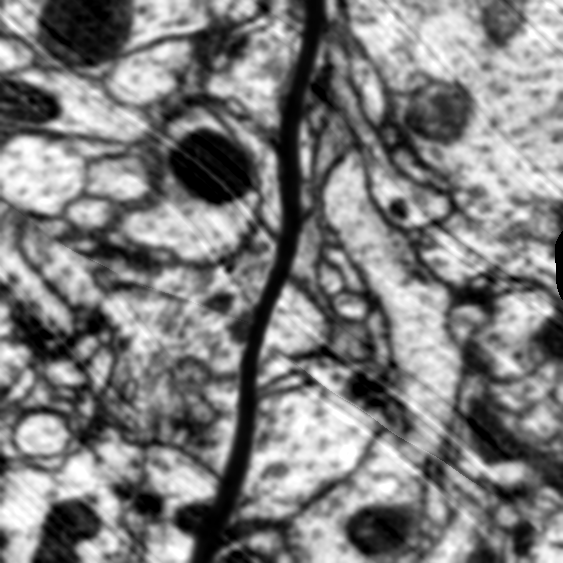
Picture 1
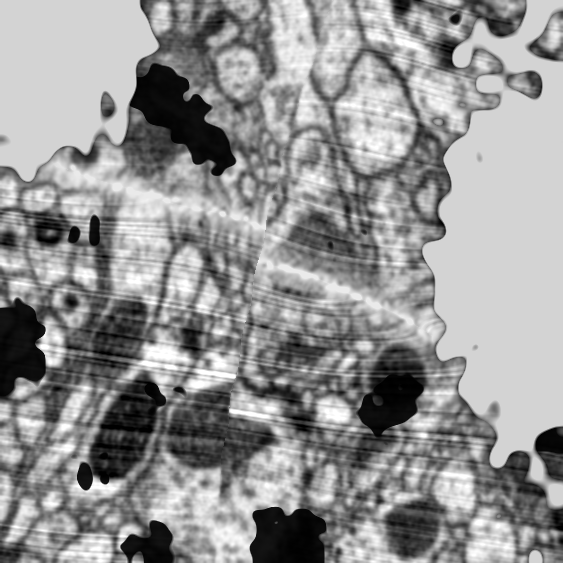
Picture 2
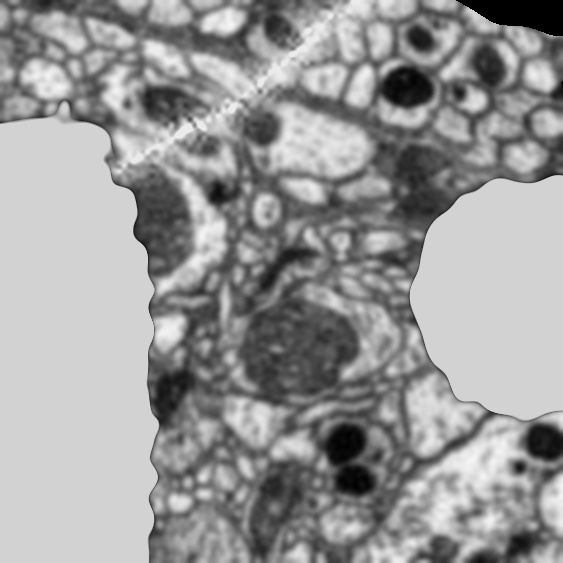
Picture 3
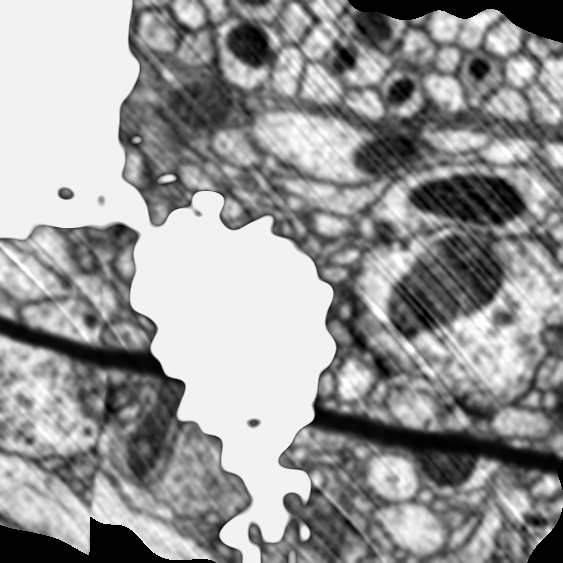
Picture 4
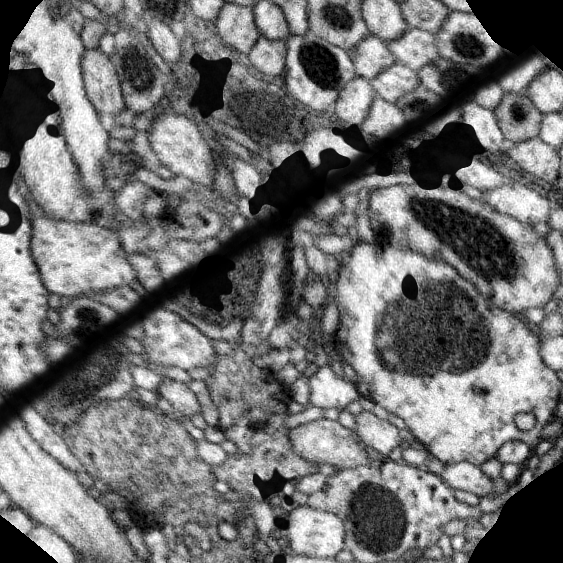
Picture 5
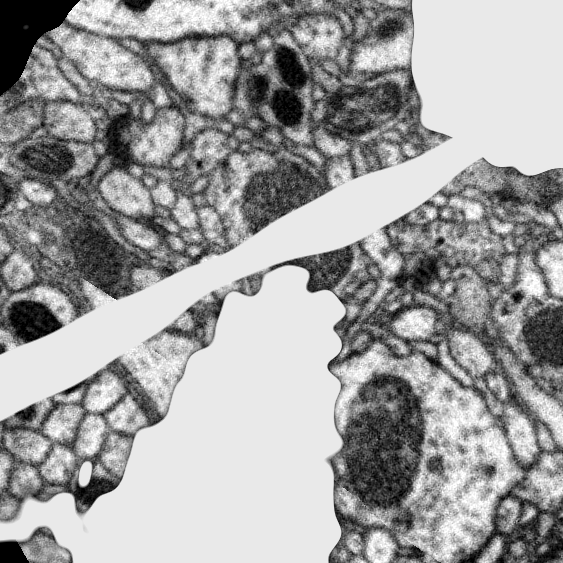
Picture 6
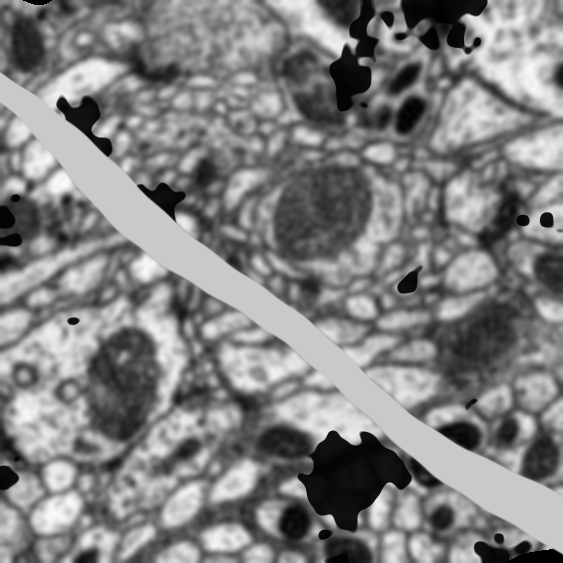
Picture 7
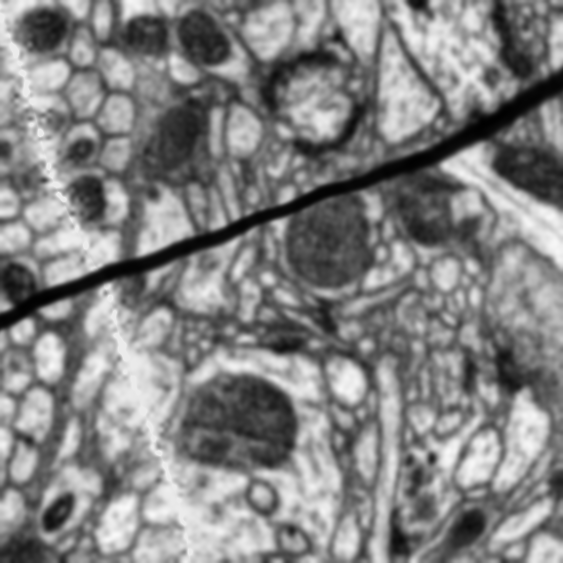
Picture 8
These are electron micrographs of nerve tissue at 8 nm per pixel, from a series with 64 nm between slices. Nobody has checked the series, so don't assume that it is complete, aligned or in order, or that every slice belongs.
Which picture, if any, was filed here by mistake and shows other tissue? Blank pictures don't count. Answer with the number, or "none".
1

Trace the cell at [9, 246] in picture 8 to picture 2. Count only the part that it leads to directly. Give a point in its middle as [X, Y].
[0, 193]

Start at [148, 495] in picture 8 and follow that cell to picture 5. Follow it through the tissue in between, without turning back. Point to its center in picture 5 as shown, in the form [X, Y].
[561, 354]

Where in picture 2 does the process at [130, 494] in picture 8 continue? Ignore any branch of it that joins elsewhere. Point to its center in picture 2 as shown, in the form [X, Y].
[83, 559]

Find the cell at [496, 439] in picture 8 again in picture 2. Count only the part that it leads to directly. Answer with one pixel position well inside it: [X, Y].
[455, 487]

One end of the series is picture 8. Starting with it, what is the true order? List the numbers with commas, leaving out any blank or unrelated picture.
8, 7, 6, 3, 5, 4, 2

